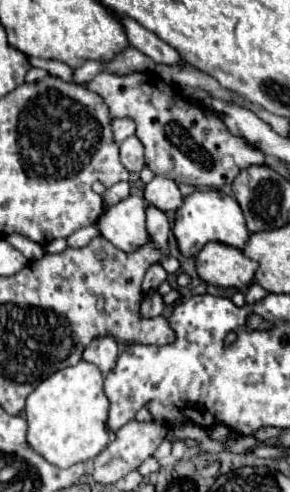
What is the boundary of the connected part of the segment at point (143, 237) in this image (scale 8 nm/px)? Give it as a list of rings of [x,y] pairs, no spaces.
[[[128,197],[120,201],[116,207],[108,209],[98,219],[98,229],[104,239],[108,239],[114,247],[130,253],[138,247],[150,243],[150,235],[144,225],[144,199]]]

